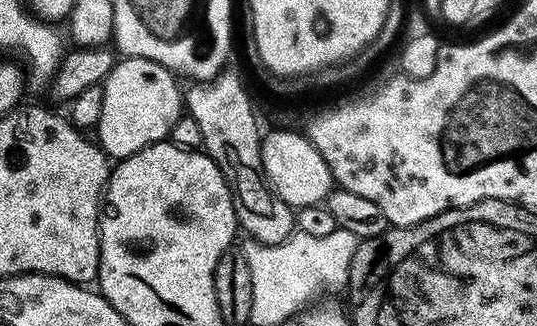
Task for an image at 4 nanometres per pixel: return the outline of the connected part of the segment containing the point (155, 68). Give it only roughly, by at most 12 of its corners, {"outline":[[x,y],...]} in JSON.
{"outline":[[123,57],[102,86],[97,141],[111,159],[171,137],[175,75]]}

